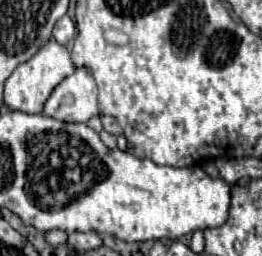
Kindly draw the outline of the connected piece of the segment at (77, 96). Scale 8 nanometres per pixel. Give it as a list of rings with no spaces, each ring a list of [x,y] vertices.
[[[82,67],[76,69],[52,91],[42,113],[58,121],[86,123],[88,119],[100,115],[96,97],[96,83],[88,69]]]

